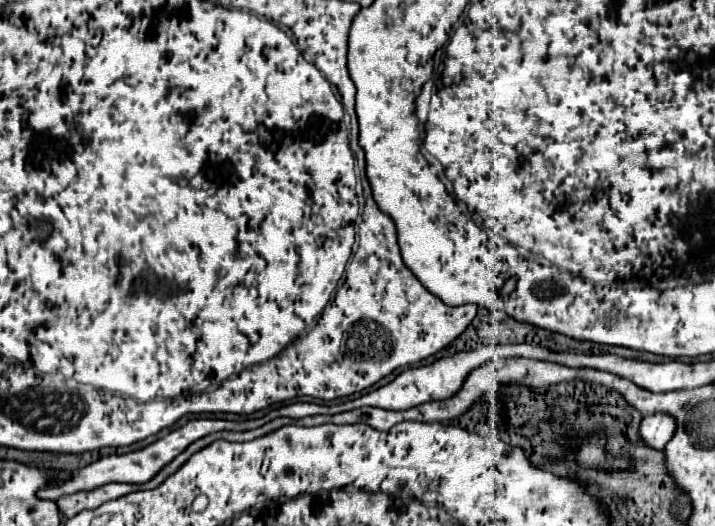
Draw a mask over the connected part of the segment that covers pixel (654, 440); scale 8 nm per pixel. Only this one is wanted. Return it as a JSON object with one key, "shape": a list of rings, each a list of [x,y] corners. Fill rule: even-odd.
{"shape":[[[654,412],[642,420],[640,438],[652,448],[664,448],[670,436],[674,436],[674,428],[674,416],[666,416],[666,412]]]}

